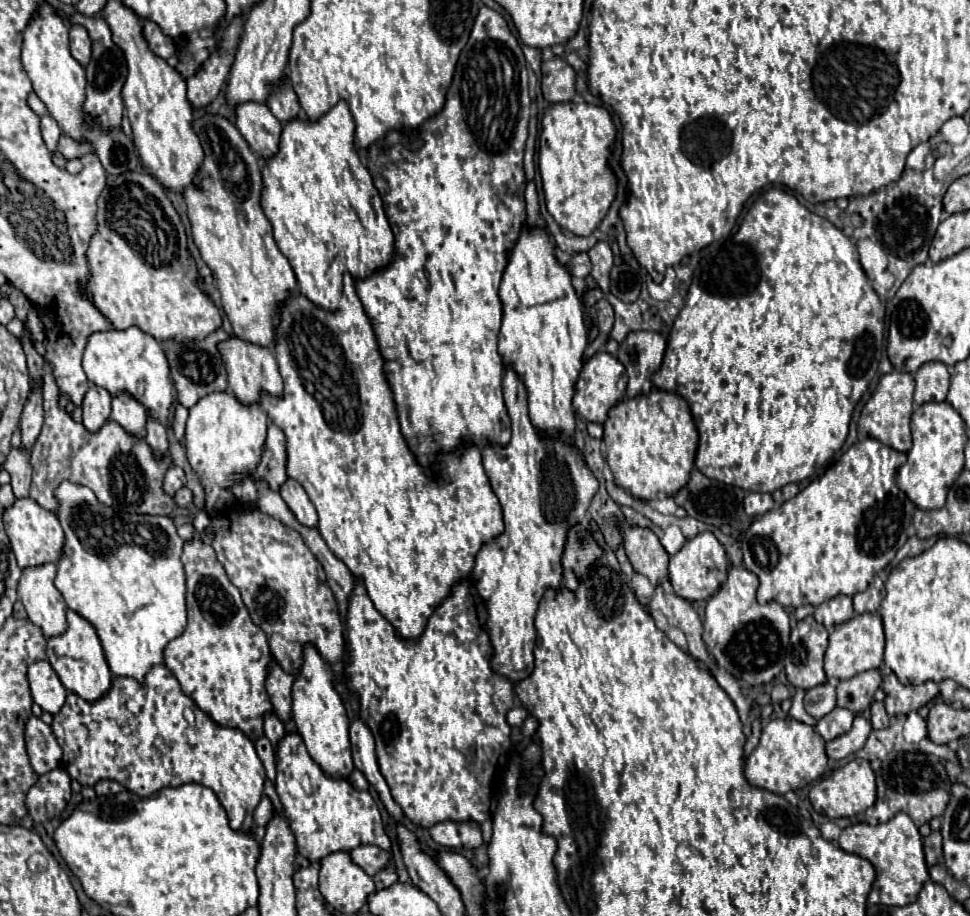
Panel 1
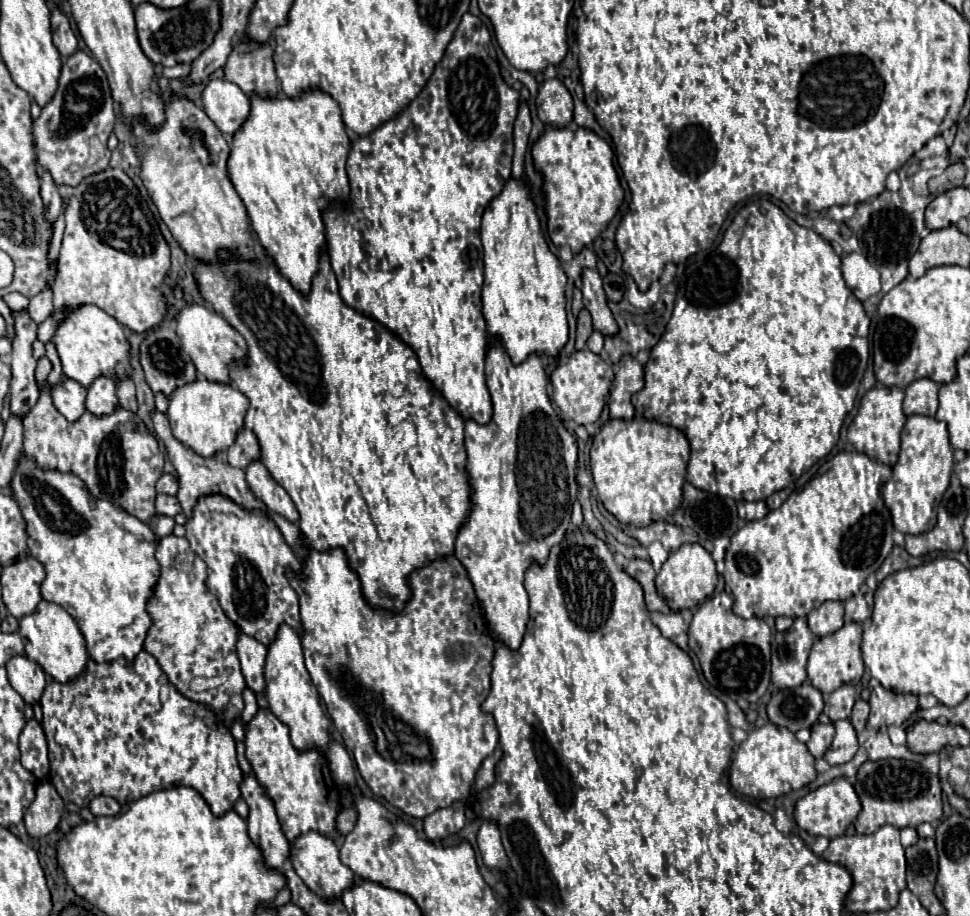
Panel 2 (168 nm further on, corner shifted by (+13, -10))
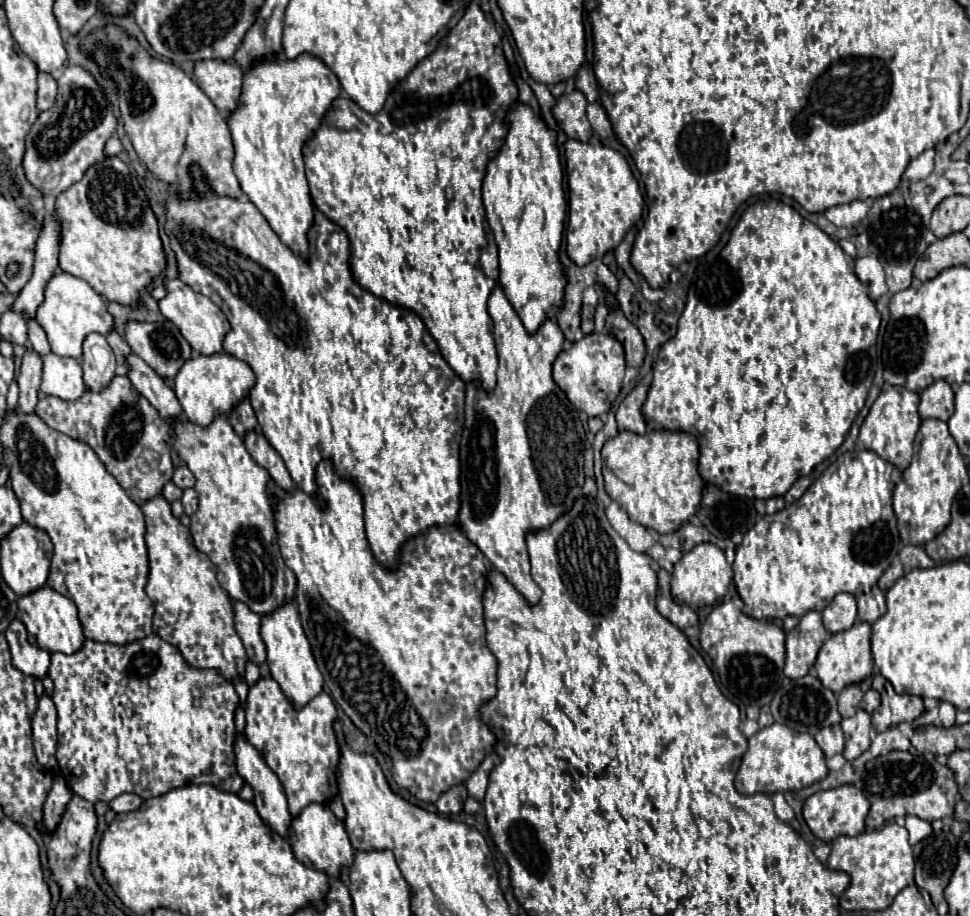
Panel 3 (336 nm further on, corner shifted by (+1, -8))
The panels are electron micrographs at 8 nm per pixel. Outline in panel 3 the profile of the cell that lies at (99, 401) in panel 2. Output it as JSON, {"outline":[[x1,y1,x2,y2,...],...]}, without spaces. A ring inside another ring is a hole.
{"outline":[[88,334,82,344,84,384,92,390,102,390,116,374,116,356,102,334]]}

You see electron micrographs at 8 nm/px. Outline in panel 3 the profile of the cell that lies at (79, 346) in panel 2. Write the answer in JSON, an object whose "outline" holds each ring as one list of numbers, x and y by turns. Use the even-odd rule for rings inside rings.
{"outline":[[58,270,46,282,44,300,36,310,36,320,44,328,52,352,60,354,60,356,70,356,76,360,80,360,82,340,90,332,98,332,98,334,106,336,108,330,114,326,114,320,106,310,104,298,98,292,94,292,82,278,76,278,62,270]]}

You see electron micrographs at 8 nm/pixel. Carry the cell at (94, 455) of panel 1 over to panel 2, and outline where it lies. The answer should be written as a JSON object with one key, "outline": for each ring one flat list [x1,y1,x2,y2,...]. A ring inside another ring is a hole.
{"outline":[[42,388,36,406,24,418,24,456,32,460,40,470,58,470,76,474,96,500,108,500,142,522,152,522,156,518,154,484,162,476,164,454,160,452,156,438,148,432,144,422,124,408,116,408,112,416,92,416,90,412,84,412,84,416,76,420,76,424,72,424,54,408,52,396,48,394,46,388]]}

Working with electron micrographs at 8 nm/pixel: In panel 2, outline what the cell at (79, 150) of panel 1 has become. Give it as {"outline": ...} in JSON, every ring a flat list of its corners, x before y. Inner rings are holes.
{"outline":[[78,50,62,66,56,96,42,108,40,118,34,120,38,164,52,174,58,186,78,186,84,178,108,168,110,150,106,142,114,122,116,114,106,74,90,54]]}

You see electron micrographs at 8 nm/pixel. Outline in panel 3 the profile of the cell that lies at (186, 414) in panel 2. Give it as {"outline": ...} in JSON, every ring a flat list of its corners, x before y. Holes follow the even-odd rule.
{"outline":[[216,352,210,356,194,354,190,360,184,362,174,380,176,380,174,392,182,404,186,418,194,424,208,426,216,414,226,414,228,410,232,410,232,406,236,406,236,402,240,402,240,398,248,396,248,390,252,388,254,382,254,374,250,366,238,360,236,356]]}

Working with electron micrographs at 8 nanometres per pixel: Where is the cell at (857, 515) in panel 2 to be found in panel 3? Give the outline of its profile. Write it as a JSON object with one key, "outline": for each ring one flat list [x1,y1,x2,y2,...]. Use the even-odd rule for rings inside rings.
{"outline":[[852,450,852,452,846,452,842,456,838,456,826,470,824,474,804,492,804,496,800,500,796,500,794,504,786,506,784,510,776,512,776,514,770,514,770,516,764,516,760,518,746,534,744,534,744,540,742,544,736,548,736,560,734,560,734,584,736,584,736,590,744,602,744,608,742,612,748,614,750,618,754,616,760,616,762,620,768,620,768,618,784,618,784,616,804,616,808,610,816,610,816,612,822,612,836,594,840,592,848,592,848,594,866,594,876,582,878,578,882,576,882,572,892,564,894,556,900,552,902,548,902,542,900,542,900,536,898,536,898,530,896,530,896,516,894,516,894,510,892,510,892,493,894,486,902,480,902,472,904,470,898,470,894,464,890,462,884,462,876,452,870,452,870,450]]}

